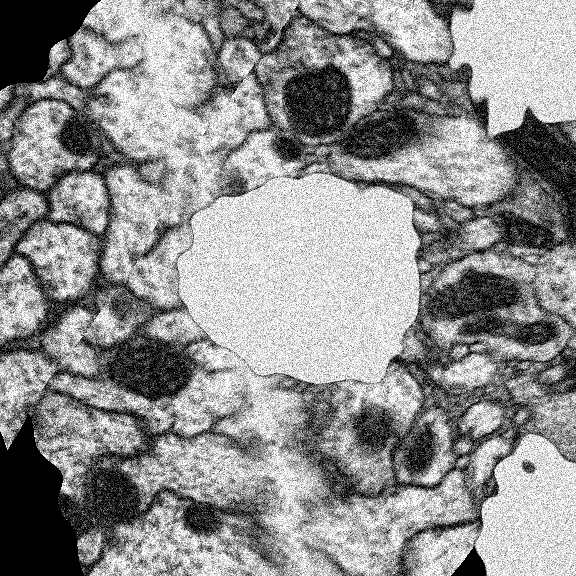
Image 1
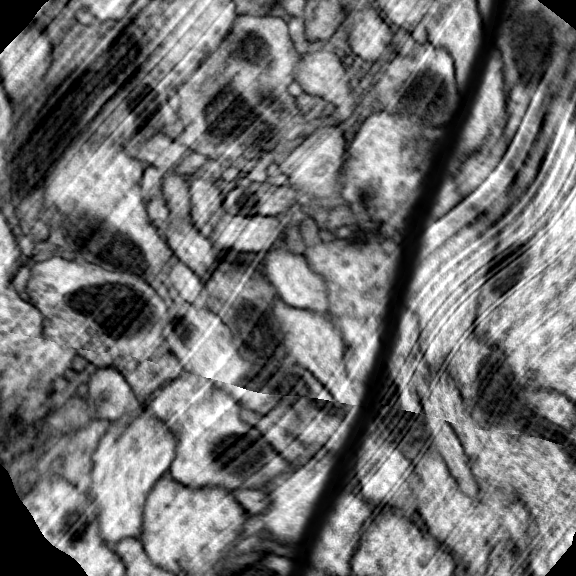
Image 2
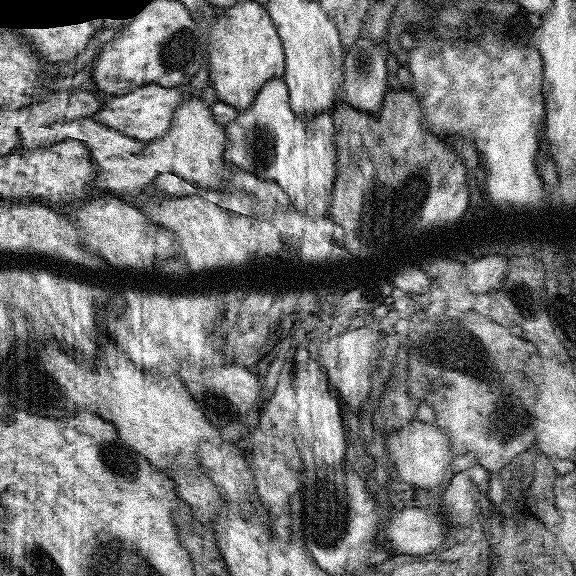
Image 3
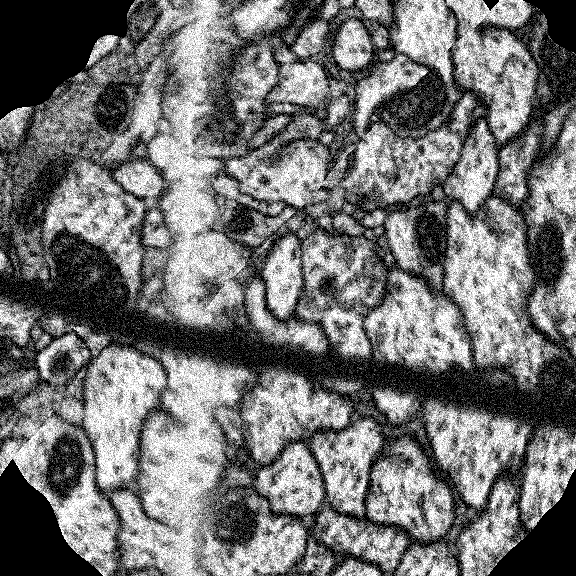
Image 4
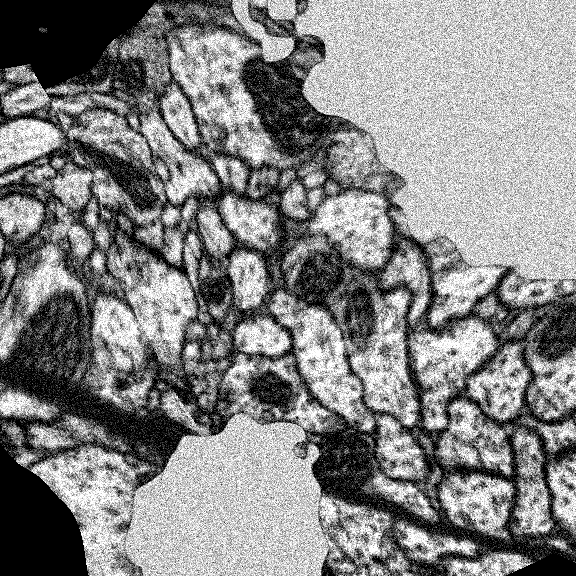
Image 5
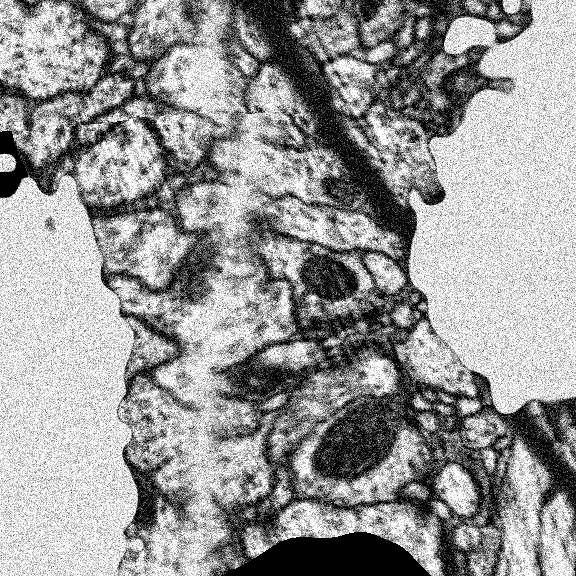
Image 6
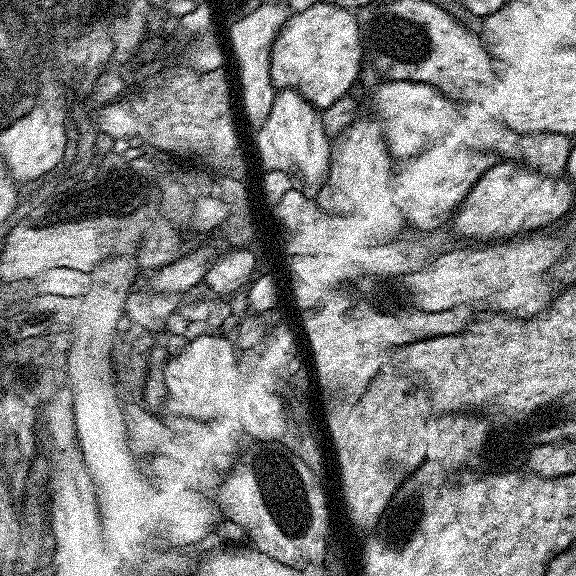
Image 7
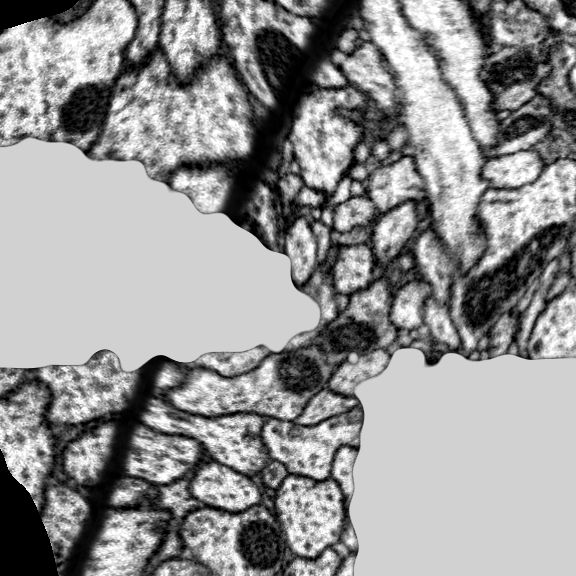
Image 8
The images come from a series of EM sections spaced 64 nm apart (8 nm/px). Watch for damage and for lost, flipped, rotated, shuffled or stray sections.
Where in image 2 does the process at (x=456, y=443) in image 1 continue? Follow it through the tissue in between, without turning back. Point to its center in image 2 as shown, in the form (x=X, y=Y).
(x=402, y=42)

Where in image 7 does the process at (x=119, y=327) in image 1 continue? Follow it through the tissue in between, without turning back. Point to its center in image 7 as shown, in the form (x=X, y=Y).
(x=394, y=259)

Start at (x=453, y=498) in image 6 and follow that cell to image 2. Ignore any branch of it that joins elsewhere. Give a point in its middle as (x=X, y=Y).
(x=370, y=37)

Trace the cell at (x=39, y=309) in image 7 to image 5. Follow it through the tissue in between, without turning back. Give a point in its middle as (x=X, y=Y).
(x=184, y=172)

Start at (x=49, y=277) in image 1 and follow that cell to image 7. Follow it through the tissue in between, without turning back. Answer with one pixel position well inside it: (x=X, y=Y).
(x=433, y=179)

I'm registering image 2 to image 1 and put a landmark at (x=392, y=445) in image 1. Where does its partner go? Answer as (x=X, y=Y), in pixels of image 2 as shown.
(x=432, y=128)

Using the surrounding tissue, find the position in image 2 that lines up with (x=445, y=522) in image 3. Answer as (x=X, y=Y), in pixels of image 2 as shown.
(x=342, y=16)

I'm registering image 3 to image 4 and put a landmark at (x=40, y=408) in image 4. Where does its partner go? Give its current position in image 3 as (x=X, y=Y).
(x=351, y=15)

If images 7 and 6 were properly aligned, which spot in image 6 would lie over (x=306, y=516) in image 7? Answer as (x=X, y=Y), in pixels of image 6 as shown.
(x=325, y=457)

